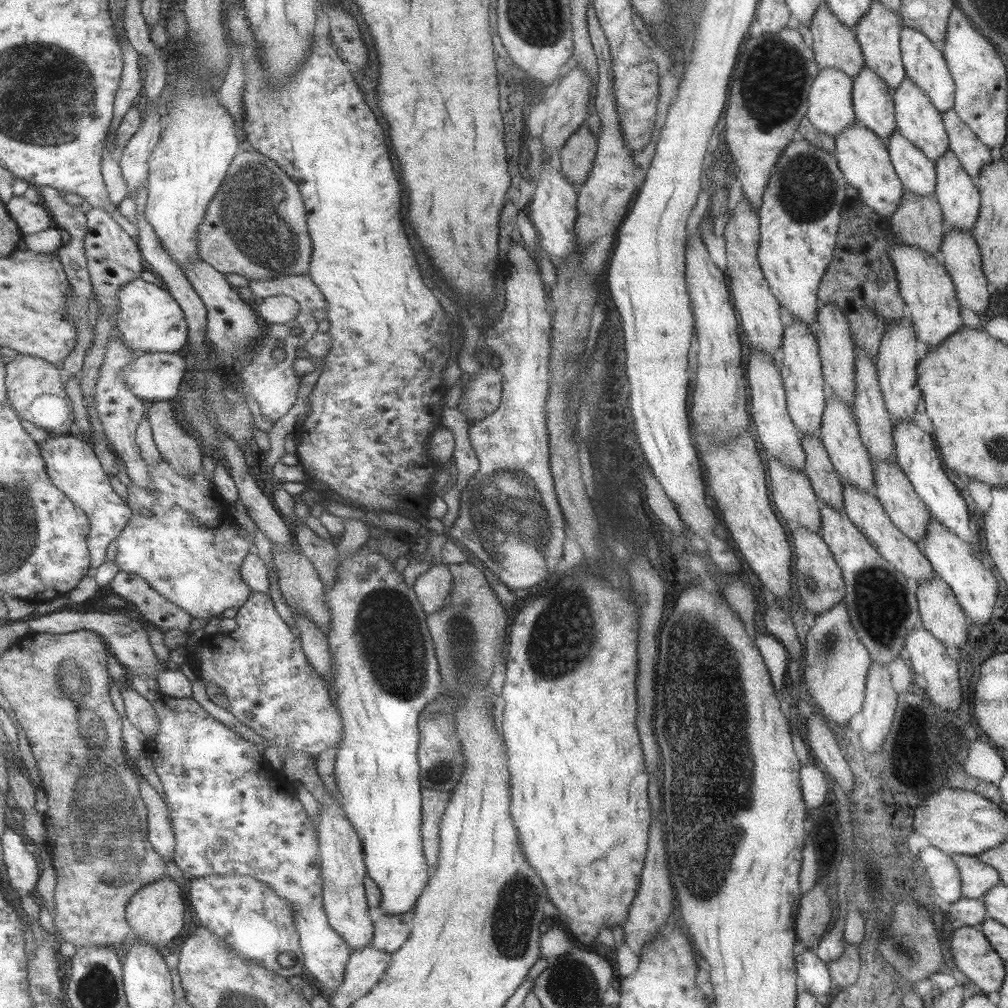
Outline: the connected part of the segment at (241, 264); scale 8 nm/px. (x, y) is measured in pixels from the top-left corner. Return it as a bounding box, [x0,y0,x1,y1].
[200,150,314,282]

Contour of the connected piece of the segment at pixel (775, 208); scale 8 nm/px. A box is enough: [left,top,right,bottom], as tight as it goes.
[757,140,849,332]

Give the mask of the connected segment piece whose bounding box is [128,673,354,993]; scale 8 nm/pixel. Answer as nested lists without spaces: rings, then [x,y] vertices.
[[[131,673],[128,681],[154,704],[158,716],[162,718],[162,731],[159,736],[149,739],[147,751],[154,760],[169,802],[173,827],[177,834],[175,862],[179,868],[188,872],[191,878],[206,878],[218,874],[256,876],[270,884],[280,896],[294,902],[306,967],[320,981],[325,993],[336,991],[344,983],[354,951],[346,938],[334,928],[326,910],[321,838],[316,831],[314,819],[300,800],[296,782],[270,765],[261,746],[214,717],[195,696],[176,698],[166,695],[158,685],[158,675],[148,677],[144,673]]]

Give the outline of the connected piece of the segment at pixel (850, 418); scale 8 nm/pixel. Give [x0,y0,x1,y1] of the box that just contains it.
[818,392,876,495]

